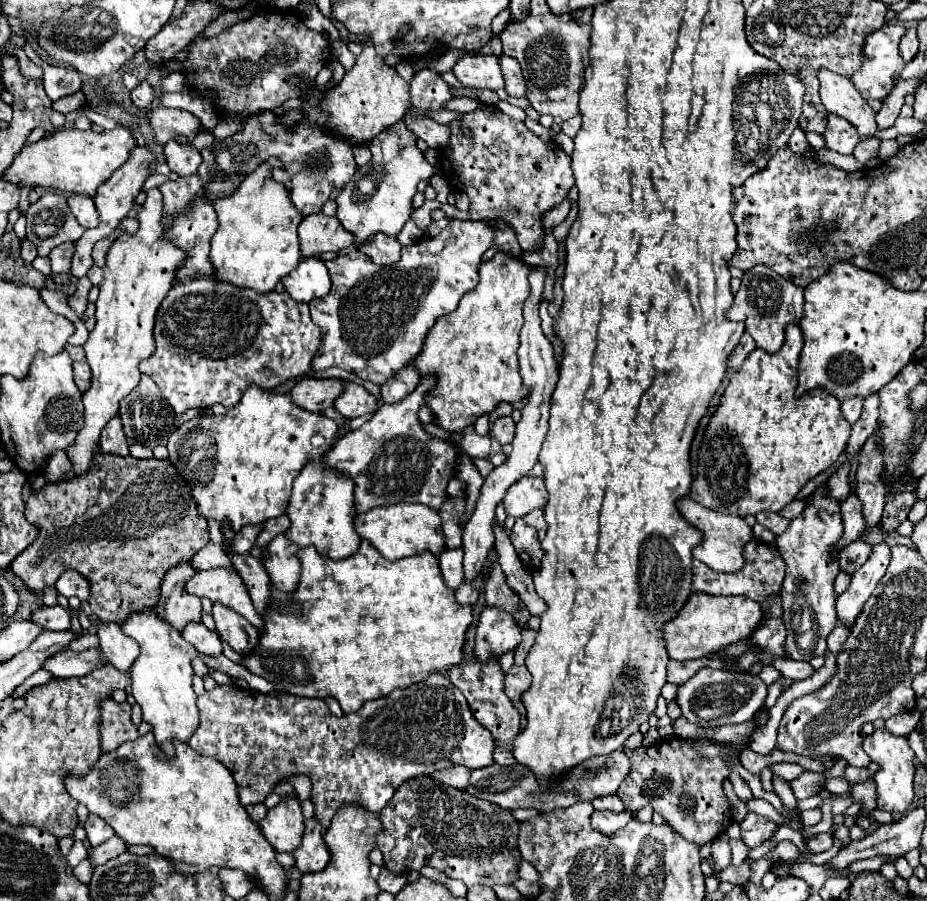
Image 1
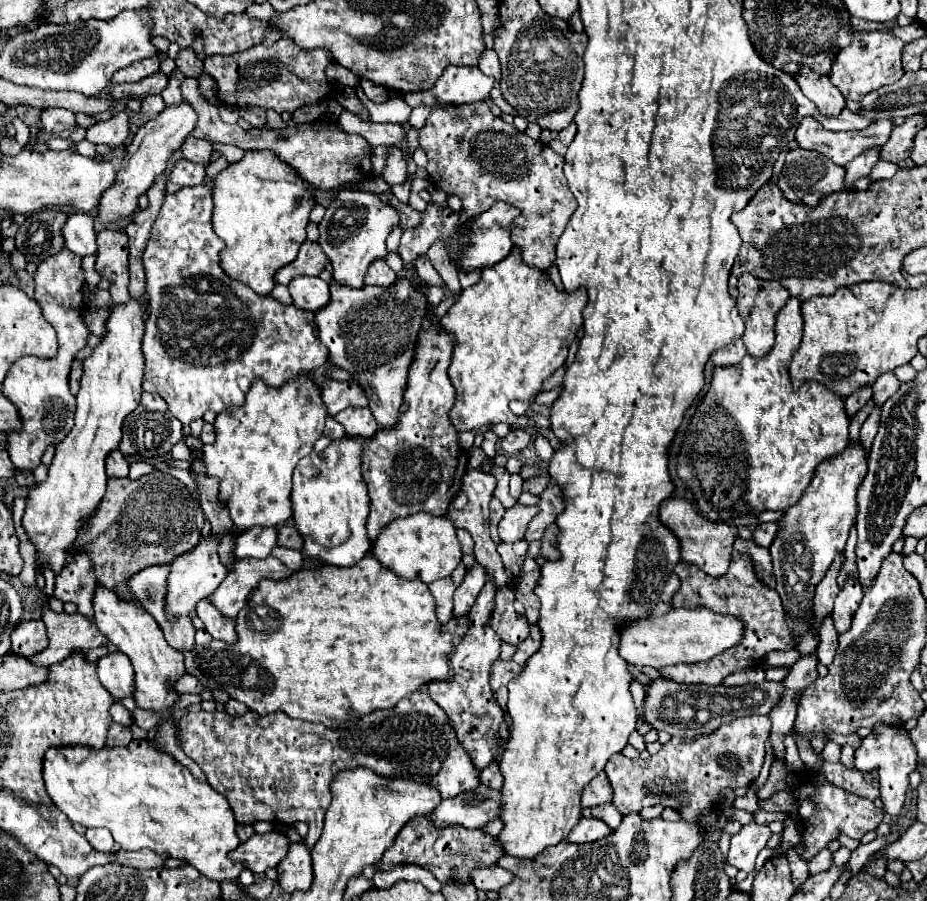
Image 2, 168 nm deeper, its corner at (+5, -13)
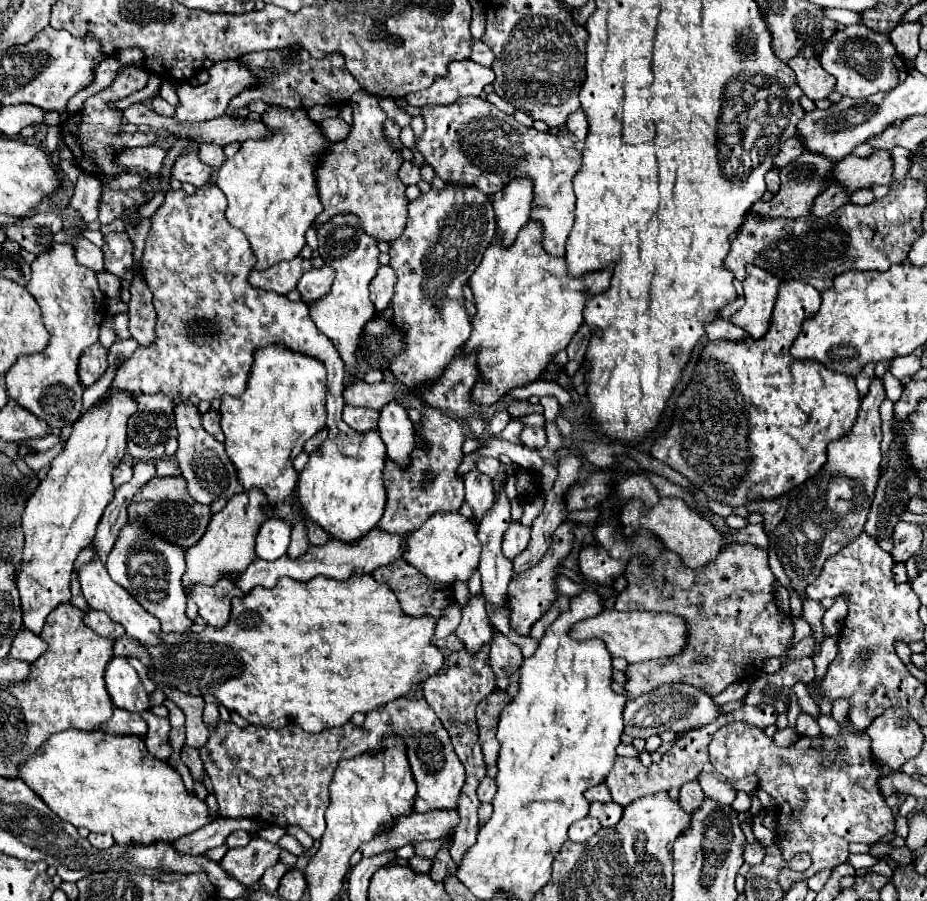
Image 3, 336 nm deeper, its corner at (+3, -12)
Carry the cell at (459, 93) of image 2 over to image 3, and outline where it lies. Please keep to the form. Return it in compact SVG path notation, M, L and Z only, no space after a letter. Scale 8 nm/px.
M472 60L452 62L448 66L448 74L436 78L436 82L422 92L408 94L406 102L412 106L426 104L454 104L458 96L480 96L486 84L494 82L494 72L484 68Z

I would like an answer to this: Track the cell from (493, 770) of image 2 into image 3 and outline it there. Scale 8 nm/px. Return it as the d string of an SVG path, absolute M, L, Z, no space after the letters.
M486 776L478 786L478 798L480 798L480 802L492 802L494 794L496 794L496 780Z

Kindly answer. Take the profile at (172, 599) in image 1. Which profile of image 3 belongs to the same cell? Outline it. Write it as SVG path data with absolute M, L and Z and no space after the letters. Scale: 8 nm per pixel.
M254 488L230 498L226 506L210 518L204 536L186 550L186 572L184 572L186 592L190 592L194 584L216 584L226 574L240 574L252 560L256 560L254 538L258 534L260 524L266 520L266 514L262 512L264 502L266 502L264 492Z

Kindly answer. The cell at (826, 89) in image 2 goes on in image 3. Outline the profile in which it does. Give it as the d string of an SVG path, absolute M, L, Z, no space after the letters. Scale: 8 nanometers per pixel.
M796 56L792 58L792 62L788 62L788 66L796 72L798 86L810 100L826 100L834 92L836 80L820 66L816 58L806 60L802 56Z

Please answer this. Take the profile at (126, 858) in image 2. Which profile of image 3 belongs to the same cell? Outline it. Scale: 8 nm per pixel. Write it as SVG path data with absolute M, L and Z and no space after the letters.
M220 818L220 820L214 820L208 826L192 832L192 834L180 836L176 842L172 842L172 846L176 846L176 850L180 850L180 854L200 856L202 852L206 852L210 848L222 846L226 842L226 838L230 836L230 832L234 832L234 830L246 830L250 834L256 834L262 828L264 828L262 824L256 824L254 820L248 820L248 818L244 818L244 820Z

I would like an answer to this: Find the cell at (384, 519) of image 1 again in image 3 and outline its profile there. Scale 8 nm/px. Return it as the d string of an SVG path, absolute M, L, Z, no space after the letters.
M458 512L432 514L432 518L428 518L428 522L420 526L420 530L412 530L404 538L402 560L418 568L432 582L440 584L450 584L454 580L466 582L472 570L478 568L478 558L480 558L480 542L476 538L476 524L460 516Z

